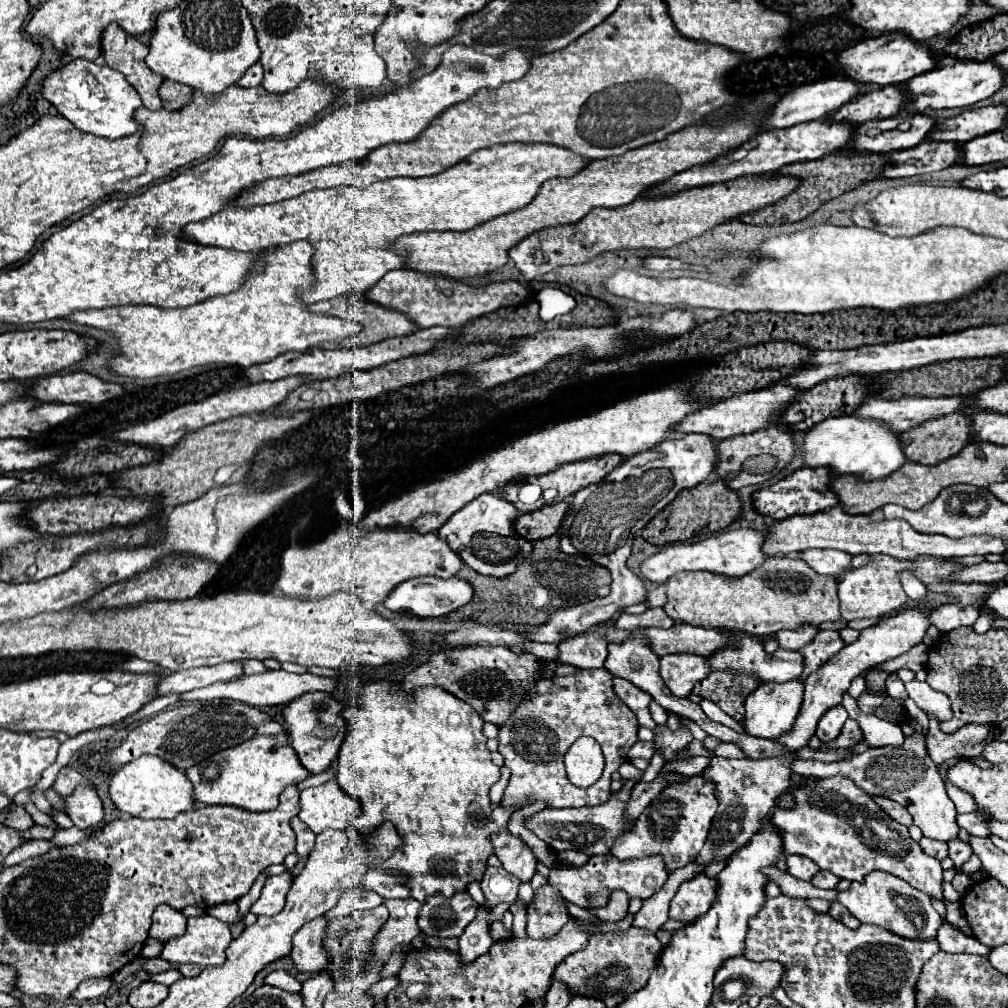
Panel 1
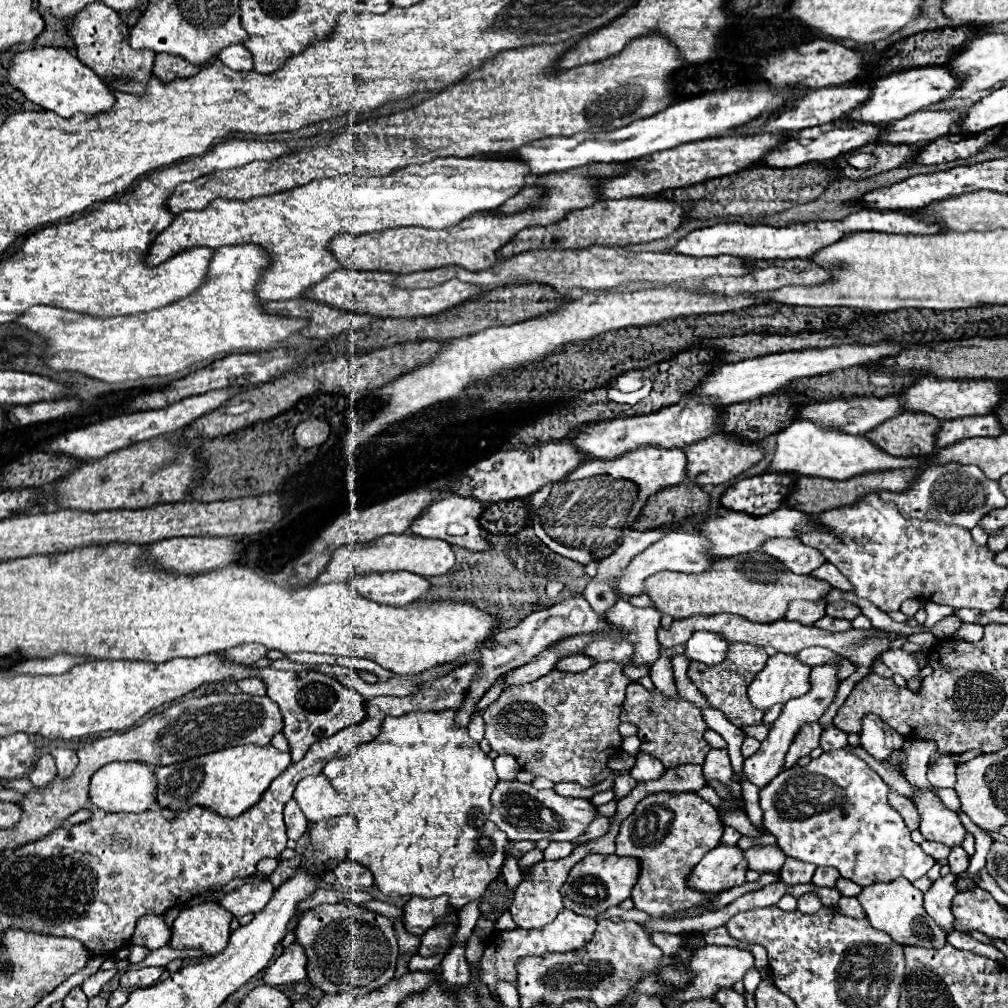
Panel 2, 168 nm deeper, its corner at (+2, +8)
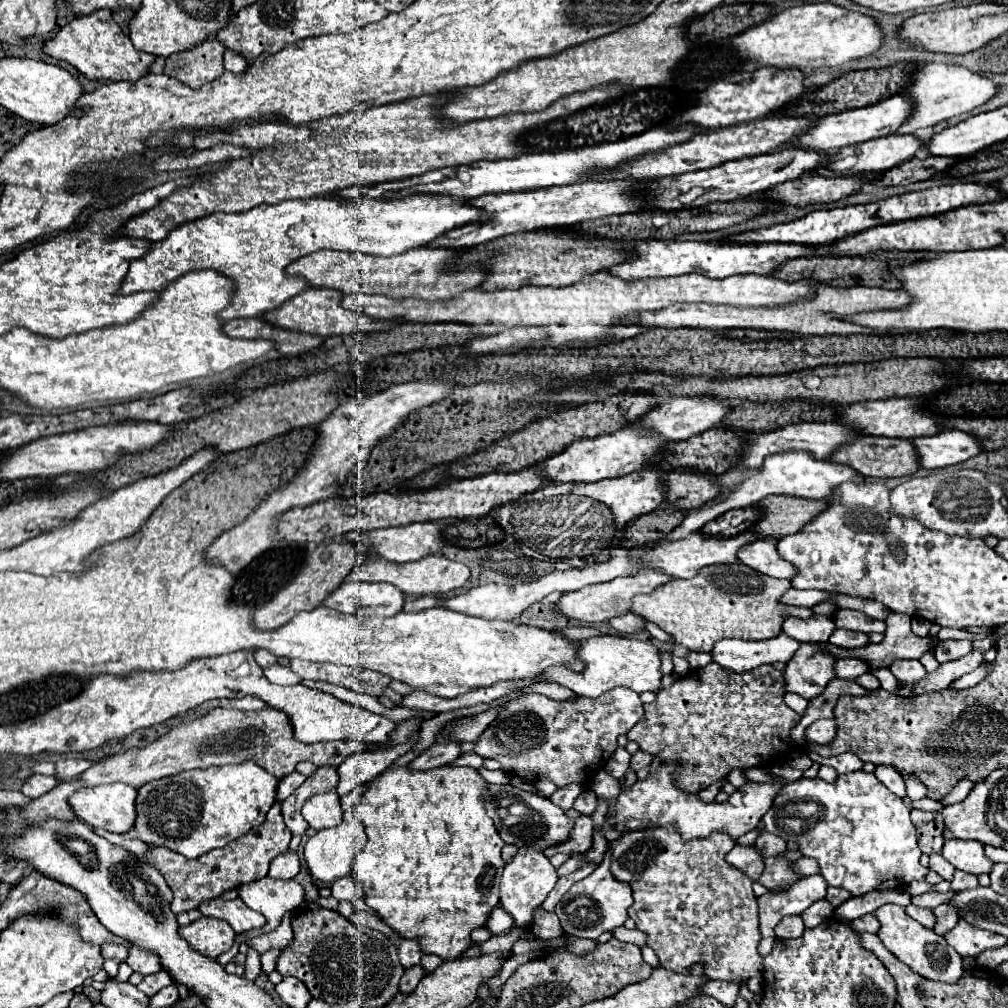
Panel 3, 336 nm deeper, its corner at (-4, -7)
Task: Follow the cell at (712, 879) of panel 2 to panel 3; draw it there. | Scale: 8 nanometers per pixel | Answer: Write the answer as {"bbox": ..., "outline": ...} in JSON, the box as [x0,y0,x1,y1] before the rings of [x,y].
{"bbox":[726,846,764,882],"outline":[[[734,846],[728,854],[726,854],[726,862],[734,868],[738,868],[740,872],[748,874],[748,878],[752,882],[756,882],[764,870],[764,862],[758,856],[756,848],[744,848],[744,846]]]}

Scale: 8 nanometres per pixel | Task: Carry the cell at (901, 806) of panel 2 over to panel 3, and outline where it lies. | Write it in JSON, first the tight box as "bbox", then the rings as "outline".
{"bbox":[912,810,944,854],"outline":[[[912,810],[912,824],[916,826],[918,832],[918,846],[924,854],[936,854],[942,848],[942,830],[944,830],[944,820],[940,812],[922,812],[922,810]]]}

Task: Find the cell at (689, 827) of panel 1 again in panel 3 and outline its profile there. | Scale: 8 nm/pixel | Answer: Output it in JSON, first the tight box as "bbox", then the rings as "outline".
{"bbox":[610,824,762,982],"outline":[[[674,824],[670,826],[654,826],[654,828],[644,828],[644,830],[636,830],[636,832],[626,832],[620,840],[610,844],[614,860],[612,860],[612,874],[616,880],[628,882],[632,886],[634,892],[634,904],[628,908],[628,916],[636,922],[636,928],[648,934],[648,946],[656,952],[656,956],[660,958],[660,964],[664,968],[672,968],[674,972],[686,972],[686,968],[690,968],[690,964],[702,962],[706,966],[706,976],[710,976],[712,980],[728,980],[728,982],[738,982],[738,980],[748,980],[752,976],[760,976],[762,974],[762,958],[758,956],[758,942],[760,942],[760,930],[758,930],[758,904],[756,904],[756,896],[752,892],[752,880],[744,874],[740,874],[736,868],[730,868],[730,864],[726,864],[724,856],[734,848],[734,840],[724,834],[724,832],[712,832],[706,838],[694,838],[684,842],[682,836],[678,834],[678,828]]]}

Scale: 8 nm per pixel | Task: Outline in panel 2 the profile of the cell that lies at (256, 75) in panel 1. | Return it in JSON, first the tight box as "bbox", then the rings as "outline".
{"bbox":[218,45,254,71],"outline":[[[230,45],[228,49],[222,49],[218,59],[234,71],[250,71],[254,67],[252,55],[248,53],[248,49],[244,49],[244,45]]]}

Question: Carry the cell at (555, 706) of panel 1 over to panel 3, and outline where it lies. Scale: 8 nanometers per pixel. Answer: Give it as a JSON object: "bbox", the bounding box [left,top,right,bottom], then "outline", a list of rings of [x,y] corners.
{"bbox":[474,686,642,788],"outline":[[[616,686],[598,698],[574,696],[568,702],[558,702],[544,694],[526,694],[508,702],[508,706],[498,714],[498,720],[494,720],[494,724],[490,724],[490,728],[486,728],[486,732],[478,738],[474,752],[484,758],[494,758],[502,764],[504,772],[526,782],[550,780],[558,788],[564,788],[568,784],[588,786],[594,772],[604,764],[604,758],[610,758],[618,748],[616,738],[620,734],[626,734],[642,718],[642,712],[642,700],[638,692],[632,692],[626,686]]]}

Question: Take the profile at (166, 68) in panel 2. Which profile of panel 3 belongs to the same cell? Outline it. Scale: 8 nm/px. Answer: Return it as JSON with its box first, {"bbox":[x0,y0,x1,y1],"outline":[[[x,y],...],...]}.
{"bbox":[164,40,226,88],"outline":[[[210,40],[210,44],[202,44],[202,48],[194,48],[194,52],[170,56],[170,60],[164,64],[164,74],[184,82],[190,88],[202,88],[224,72],[224,50],[226,48],[218,40]]]}

